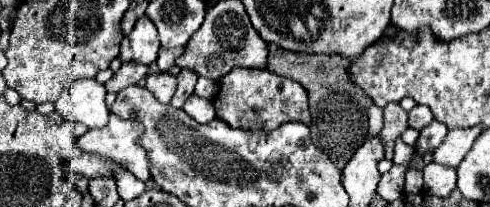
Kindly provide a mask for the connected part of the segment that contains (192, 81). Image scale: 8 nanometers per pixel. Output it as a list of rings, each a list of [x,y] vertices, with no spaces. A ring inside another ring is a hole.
[[[180,70],[180,74],[176,76],[176,80],[178,80],[178,88],[176,88],[176,94],[172,98],[172,106],[182,108],[182,104],[186,102],[186,98],[194,94],[194,86],[196,86],[198,74],[192,72],[192,70]]]

